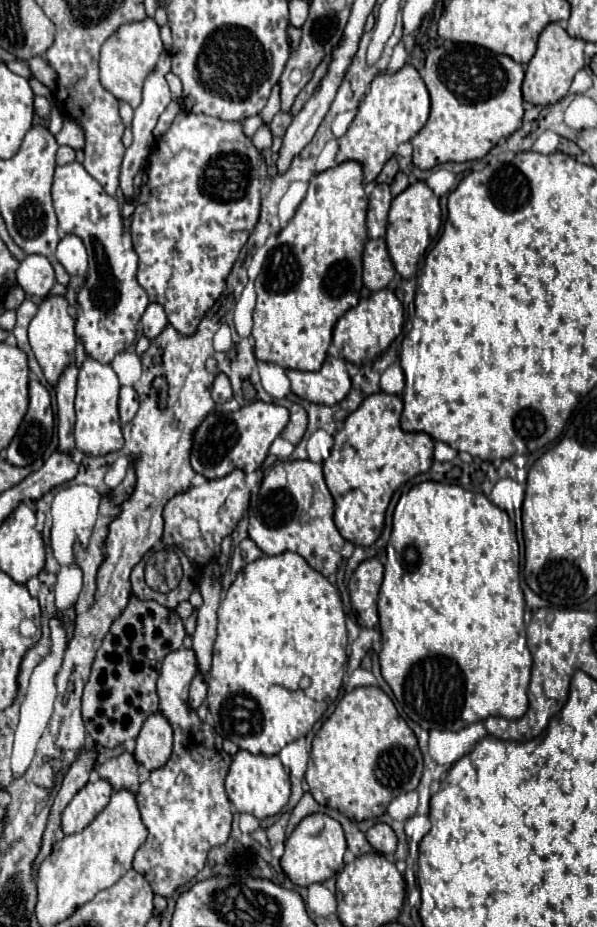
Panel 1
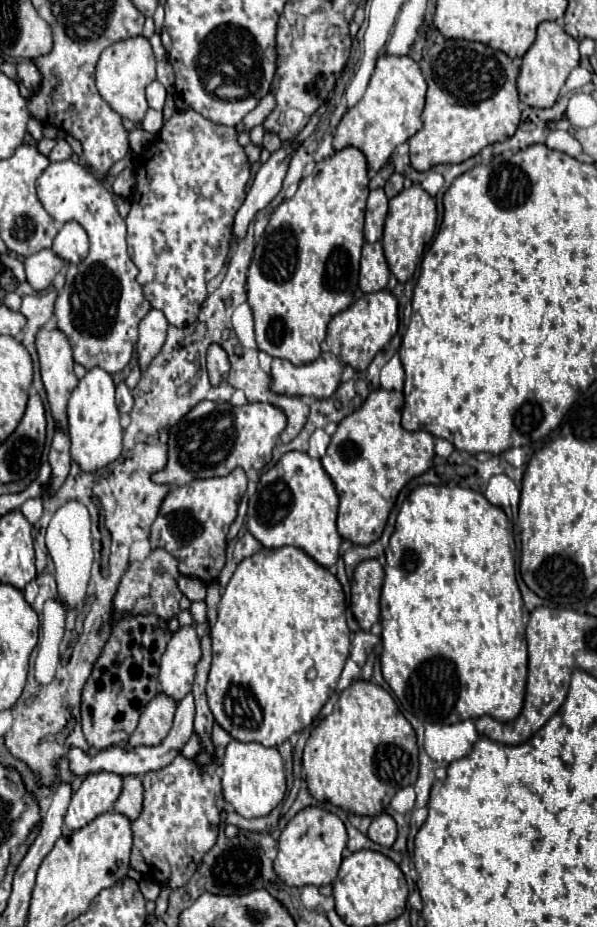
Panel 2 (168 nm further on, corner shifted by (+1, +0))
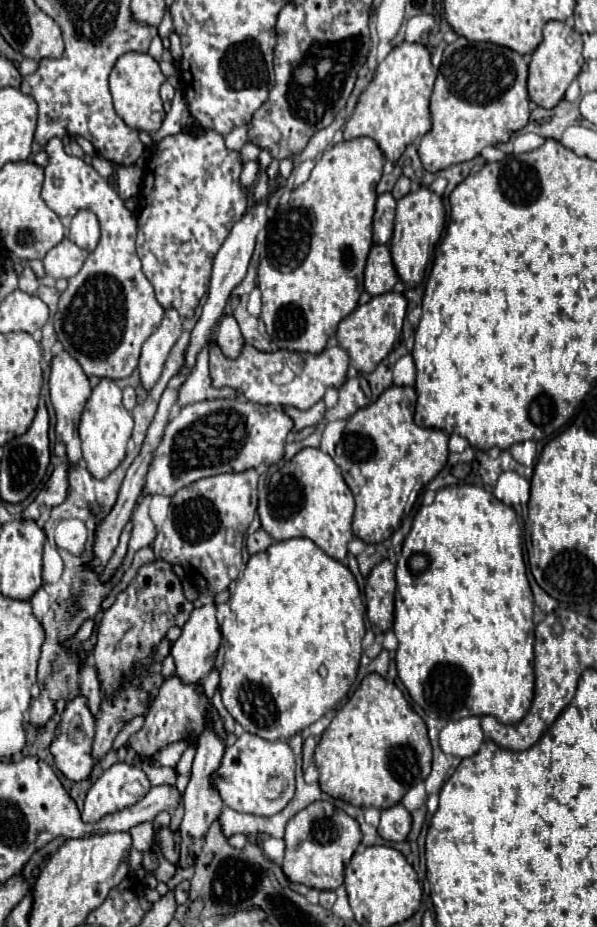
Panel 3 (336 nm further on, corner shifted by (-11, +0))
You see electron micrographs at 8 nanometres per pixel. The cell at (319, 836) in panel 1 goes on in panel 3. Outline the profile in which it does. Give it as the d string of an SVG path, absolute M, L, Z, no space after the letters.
M315 801L287 823L285 843L287 849L281 867L289 881L315 889L337 889L343 885L345 865L361 843L361 831L359 823L343 809L337 809L329 801Z

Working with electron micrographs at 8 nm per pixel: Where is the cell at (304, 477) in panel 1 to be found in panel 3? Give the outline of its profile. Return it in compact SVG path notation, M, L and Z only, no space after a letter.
M311 447L301 449L283 465L281 471L271 477L267 485L267 497L259 501L261 527L275 541L305 537L337 561L347 557L347 543L353 539L353 511L355 501L339 467L327 453Z

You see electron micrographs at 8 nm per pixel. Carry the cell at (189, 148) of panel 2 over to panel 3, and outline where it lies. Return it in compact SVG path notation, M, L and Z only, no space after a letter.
M197 129L181 131L177 135L165 137L157 143L143 179L143 189L137 205L137 255L143 263L143 273L155 287L155 297L165 309L175 309L183 319L195 315L195 307L201 297L209 293L209 275L213 267L213 255L217 247L229 235L229 227L243 217L247 209L249 189L241 187L241 167L243 159L239 151L229 151L225 147L225 137L217 131Z

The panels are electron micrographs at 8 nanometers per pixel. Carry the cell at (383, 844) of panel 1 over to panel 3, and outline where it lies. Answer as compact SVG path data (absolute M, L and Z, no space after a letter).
M399 803L391 809L381 811L381 823L377 829L385 841L405 841L411 831L411 815Z

